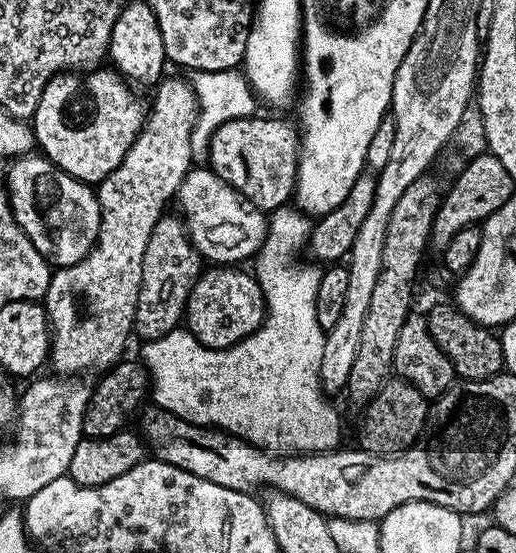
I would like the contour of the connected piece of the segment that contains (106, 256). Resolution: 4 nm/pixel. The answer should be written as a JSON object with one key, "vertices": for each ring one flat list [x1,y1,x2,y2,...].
{"vertices":[[162,77,156,83,153,94,153,110,145,115,141,133,131,144,127,156,96,187,95,193,101,209,101,231,97,242,79,260,79,264,63,266,52,271,49,287,43,299,45,314,49,317,51,341,49,344,49,362,61,376,81,376,84,370,97,369,104,372,122,361,125,341,134,333,133,317,137,307,137,297,143,276,143,252,147,240,151,237,151,228,166,213,165,202,174,201,181,189,185,173,194,165,193,126,197,123,197,97,192,85,181,78]]}

